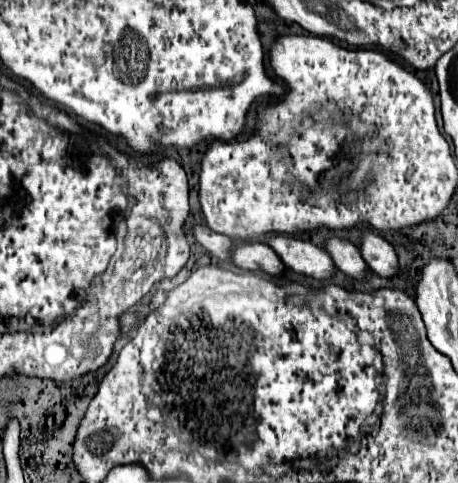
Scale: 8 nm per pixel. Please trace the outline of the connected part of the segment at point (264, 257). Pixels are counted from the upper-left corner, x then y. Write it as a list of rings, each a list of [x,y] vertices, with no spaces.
[[[237,244],[233,252],[233,264],[243,270],[259,270],[269,276],[281,276],[285,272],[285,264],[275,254],[275,250],[267,244]]]

